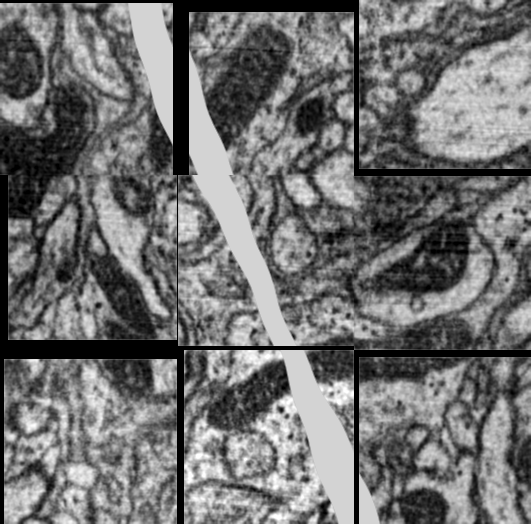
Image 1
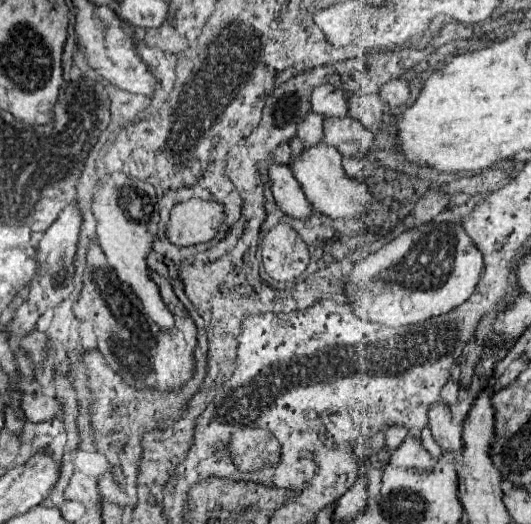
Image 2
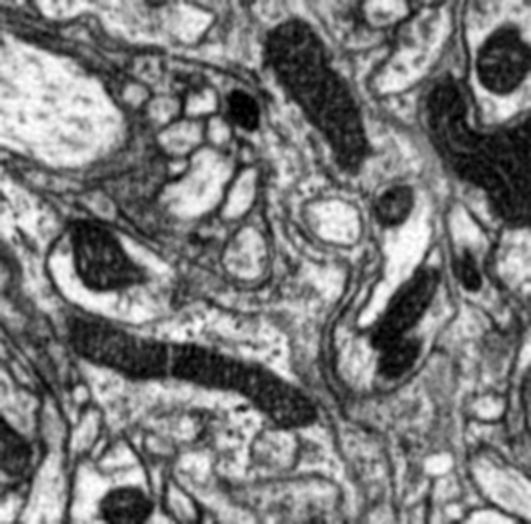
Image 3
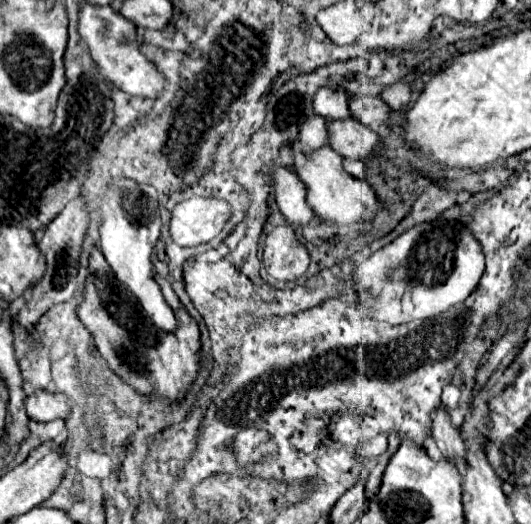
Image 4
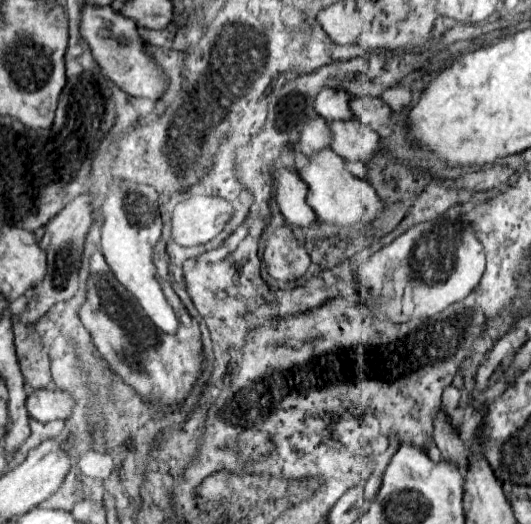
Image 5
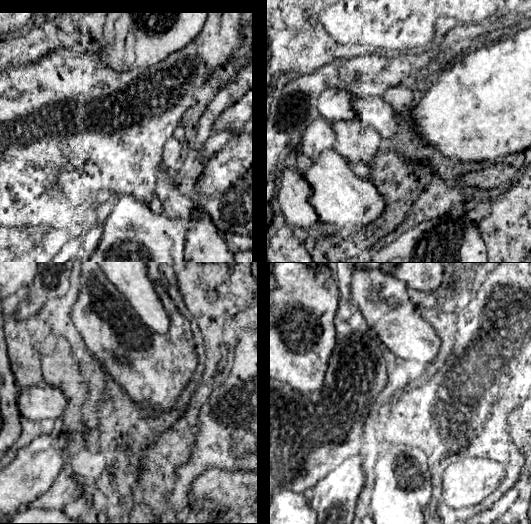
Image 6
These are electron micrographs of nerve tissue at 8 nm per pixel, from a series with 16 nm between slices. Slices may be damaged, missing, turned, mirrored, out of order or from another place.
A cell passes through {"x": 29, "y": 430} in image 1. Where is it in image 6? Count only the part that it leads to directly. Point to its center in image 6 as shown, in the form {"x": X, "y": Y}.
{"x": 36, "y": 403}

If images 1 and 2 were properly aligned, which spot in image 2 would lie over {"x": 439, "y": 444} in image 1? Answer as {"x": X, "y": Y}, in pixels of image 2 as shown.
{"x": 419, "y": 441}

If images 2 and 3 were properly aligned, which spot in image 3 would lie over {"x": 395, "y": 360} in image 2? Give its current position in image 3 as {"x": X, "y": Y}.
{"x": 135, "y": 360}

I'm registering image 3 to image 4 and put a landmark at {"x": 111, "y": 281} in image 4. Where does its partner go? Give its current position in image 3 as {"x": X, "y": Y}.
{"x": 419, "y": 281}

